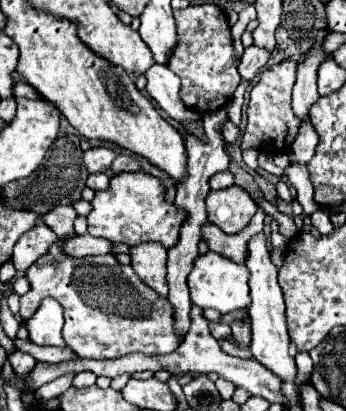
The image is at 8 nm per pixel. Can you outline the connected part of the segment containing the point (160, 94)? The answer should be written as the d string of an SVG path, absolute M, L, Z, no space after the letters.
M154 64L146 72L146 78L148 78L146 92L158 102L158 106L172 120L176 120L176 122L198 122L198 120L202 120L200 114L196 114L194 110L184 106L184 102L180 98L180 80L168 66Z

